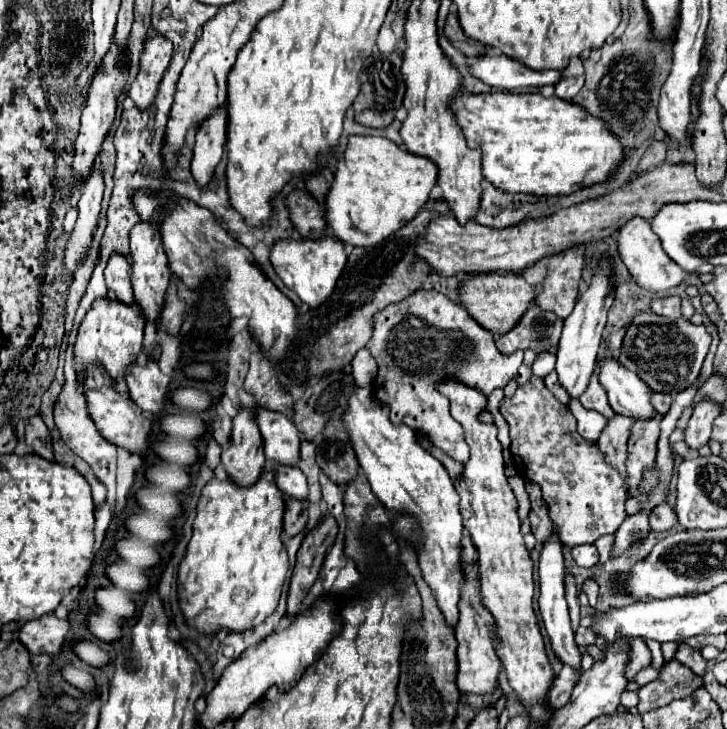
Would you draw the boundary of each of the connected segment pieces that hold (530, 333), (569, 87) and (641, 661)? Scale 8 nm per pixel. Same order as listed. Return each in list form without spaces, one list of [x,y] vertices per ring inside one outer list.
[[[533,306],[527,310],[525,318],[521,318],[521,322],[509,334],[499,336],[495,344],[505,356],[513,354],[515,350],[533,350],[539,354],[559,342],[561,328],[563,322],[553,312]]]
[[[575,76],[575,78],[563,78],[563,80],[559,80],[559,84],[555,88],[557,98],[571,100],[583,88],[583,82],[585,82],[585,76]]]
[[[634,638],[631,642],[631,653],[629,654],[629,662],[625,668],[625,678],[629,682],[635,680],[635,674],[639,670],[643,670],[645,666],[651,664],[651,653],[643,638]]]

